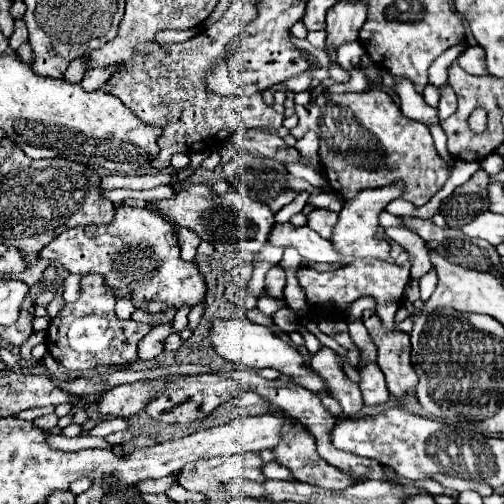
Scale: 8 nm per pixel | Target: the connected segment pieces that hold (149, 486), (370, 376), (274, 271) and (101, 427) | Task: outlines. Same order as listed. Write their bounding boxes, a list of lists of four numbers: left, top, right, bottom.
[[136,476,176,494],[360,364,390,406],[266,266,286,300],[83,418,128,437]]

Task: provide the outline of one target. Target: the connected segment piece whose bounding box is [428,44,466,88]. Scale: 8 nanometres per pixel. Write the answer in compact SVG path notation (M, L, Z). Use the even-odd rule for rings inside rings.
M458 44L458 46L452 46L448 48L442 56L438 56L434 60L434 64L430 66L430 72L428 72L428 82L442 88L448 80L448 68L450 68L450 62L454 62L458 58L458 54L462 54L462 50L466 48L466 44Z

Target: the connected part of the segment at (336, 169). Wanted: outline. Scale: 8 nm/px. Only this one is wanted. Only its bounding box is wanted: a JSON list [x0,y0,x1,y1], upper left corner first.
[290,90,450,206]

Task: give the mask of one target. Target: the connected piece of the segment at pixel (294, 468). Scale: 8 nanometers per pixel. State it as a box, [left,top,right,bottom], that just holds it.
[272,416,360,490]

